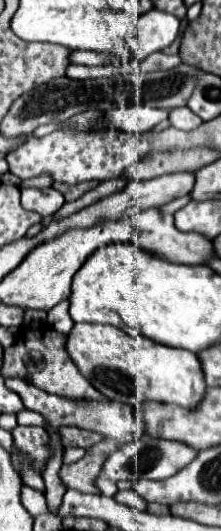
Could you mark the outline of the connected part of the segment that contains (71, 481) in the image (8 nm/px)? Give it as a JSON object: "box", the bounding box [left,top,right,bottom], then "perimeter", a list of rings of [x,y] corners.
{"box":[60,440,118,494],"perimeter":[[[102,440],[94,446],[90,446],[82,460],[68,464],[68,466],[64,464],[60,470],[60,480],[62,480],[64,488],[88,492],[88,494],[98,492],[94,486],[94,478],[100,476],[102,464],[104,464],[108,452],[116,450],[116,444],[118,444],[116,440]]]}

